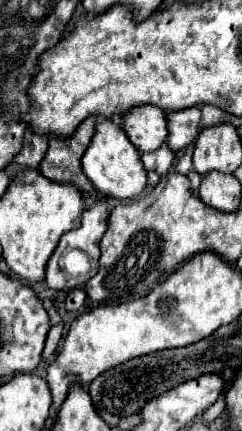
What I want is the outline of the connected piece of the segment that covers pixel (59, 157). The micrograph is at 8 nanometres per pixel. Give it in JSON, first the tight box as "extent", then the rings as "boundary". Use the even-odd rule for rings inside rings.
{"extent":[40,116,96,192],"boundary":[[[96,116],[86,118],[72,136],[50,136],[48,152],[40,164],[40,172],[60,184],[72,184],[80,192],[92,192],[92,182],[84,176],[80,160],[96,130]]]}

